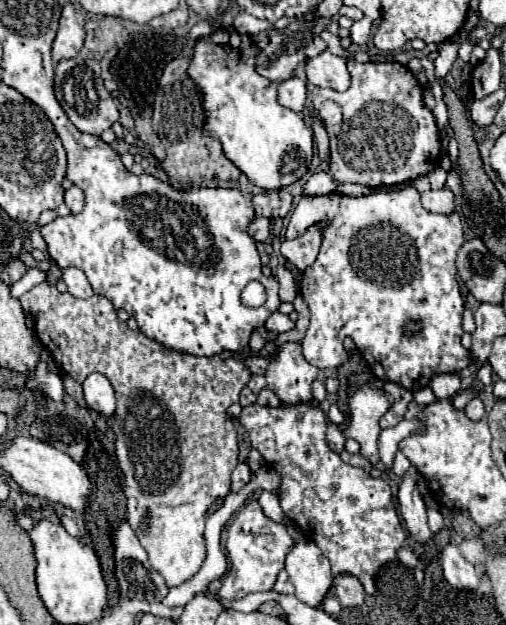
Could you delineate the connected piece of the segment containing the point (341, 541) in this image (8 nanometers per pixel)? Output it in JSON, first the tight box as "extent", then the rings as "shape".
{"extent":[239,404,413,594],"shape":[[[251,404],[251,406],[243,408],[239,422],[247,430],[251,446],[255,450],[259,450],[259,454],[265,458],[267,466],[281,476],[281,486],[279,486],[277,494],[279,494],[279,502],[281,502],[285,516],[301,528],[301,532],[307,540],[315,542],[321,548],[321,552],[331,562],[333,576],[351,574],[361,580],[367,594],[375,594],[377,572],[385,564],[397,560],[397,550],[401,550],[401,548],[413,550],[409,546],[407,532],[399,520],[389,484],[381,478],[373,478],[363,468],[343,462],[341,456],[329,448],[327,438],[325,438],[327,416],[315,404],[291,404],[291,406],[281,404],[277,408]]]}

